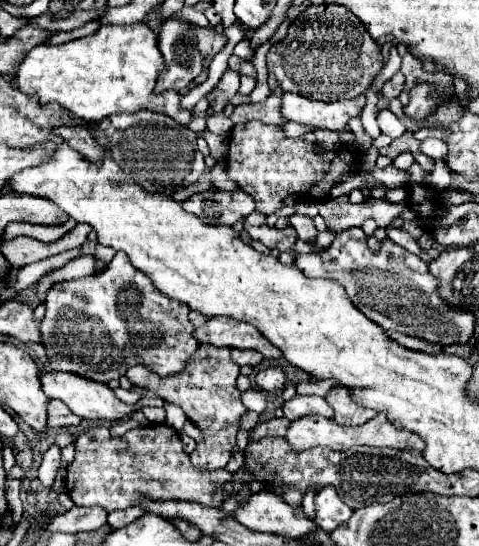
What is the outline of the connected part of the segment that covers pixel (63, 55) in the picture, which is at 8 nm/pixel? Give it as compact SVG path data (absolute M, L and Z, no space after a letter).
M146 24L100 26L92 36L58 46L36 46L26 54L18 70L18 88L28 96L38 96L40 104L60 102L78 118L100 122L112 114L152 110L188 126L192 110L180 106L178 90L156 92L156 80L164 70L158 50L158 36Z

